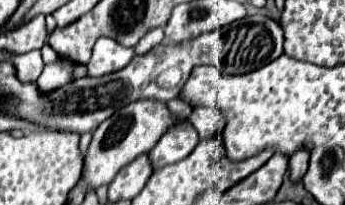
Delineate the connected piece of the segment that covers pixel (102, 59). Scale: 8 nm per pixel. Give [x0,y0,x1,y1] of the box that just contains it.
[86,38,134,76]

